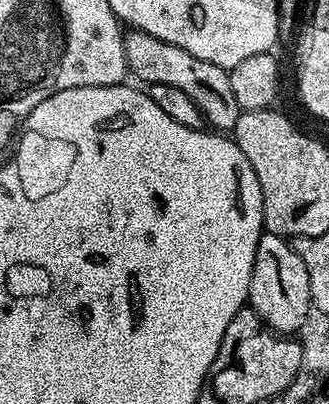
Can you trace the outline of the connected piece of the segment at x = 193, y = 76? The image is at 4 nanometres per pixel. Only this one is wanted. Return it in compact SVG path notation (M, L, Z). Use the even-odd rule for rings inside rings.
M129 29L124 36L126 60L131 77L141 78L144 84L171 84L186 92L194 104L204 113L205 123L216 132L235 131L236 121L242 113L238 100L234 100L234 91L230 89L228 71L218 68L218 64L209 64L206 60L198 60L198 56L190 56L182 48L174 44L166 44L154 36L141 30Z

